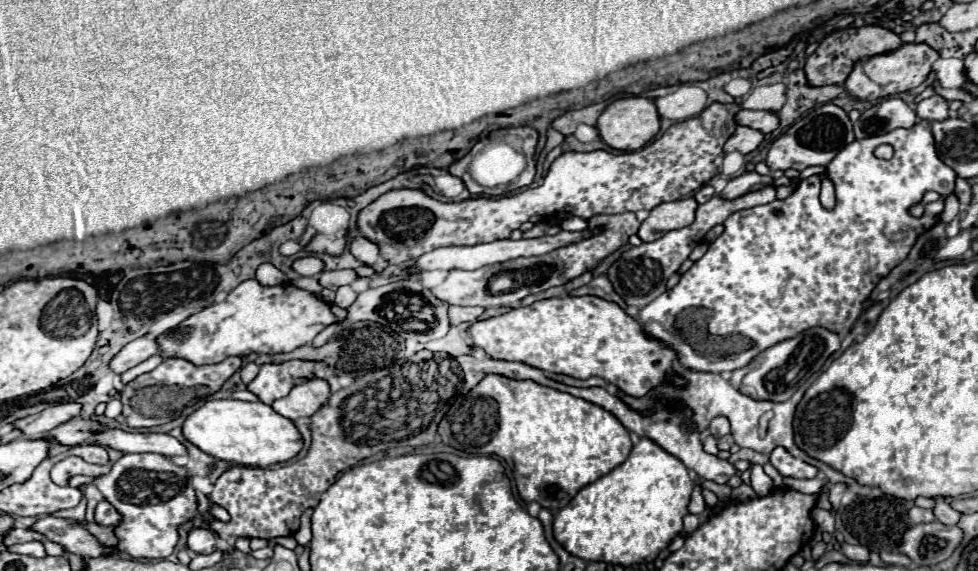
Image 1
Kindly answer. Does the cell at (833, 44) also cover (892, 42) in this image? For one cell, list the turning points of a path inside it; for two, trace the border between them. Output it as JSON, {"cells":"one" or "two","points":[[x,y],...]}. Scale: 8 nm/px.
{"cells":"one","points":[[844,47]]}

